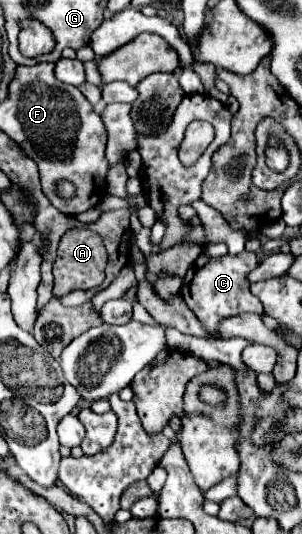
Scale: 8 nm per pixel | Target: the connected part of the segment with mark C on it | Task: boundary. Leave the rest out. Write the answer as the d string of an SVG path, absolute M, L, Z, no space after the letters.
M242 251L240 255L224 255L218 259L200 257L186 273L182 285L182 297L186 305L194 311L194 315L204 323L204 327L214 333L218 323L224 317L238 315L238 313L262 313L262 303L250 293L250 285L246 283L246 273L256 267L256 253Z

